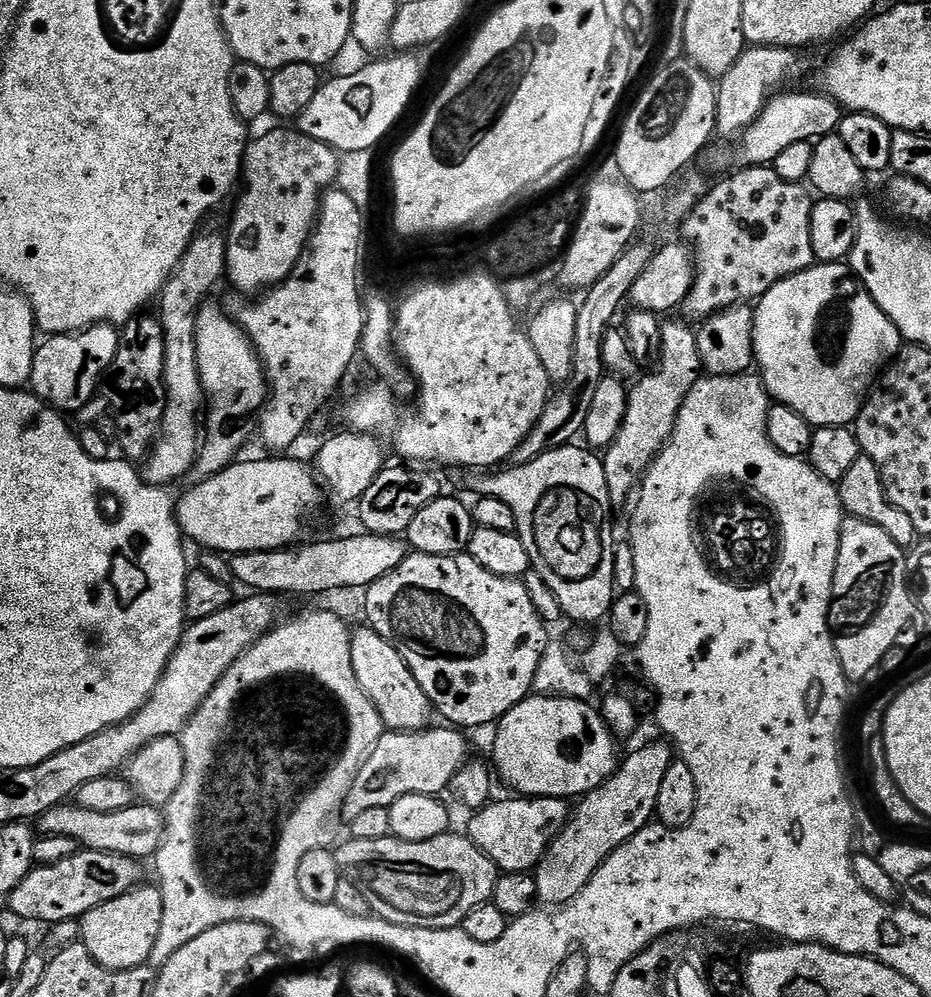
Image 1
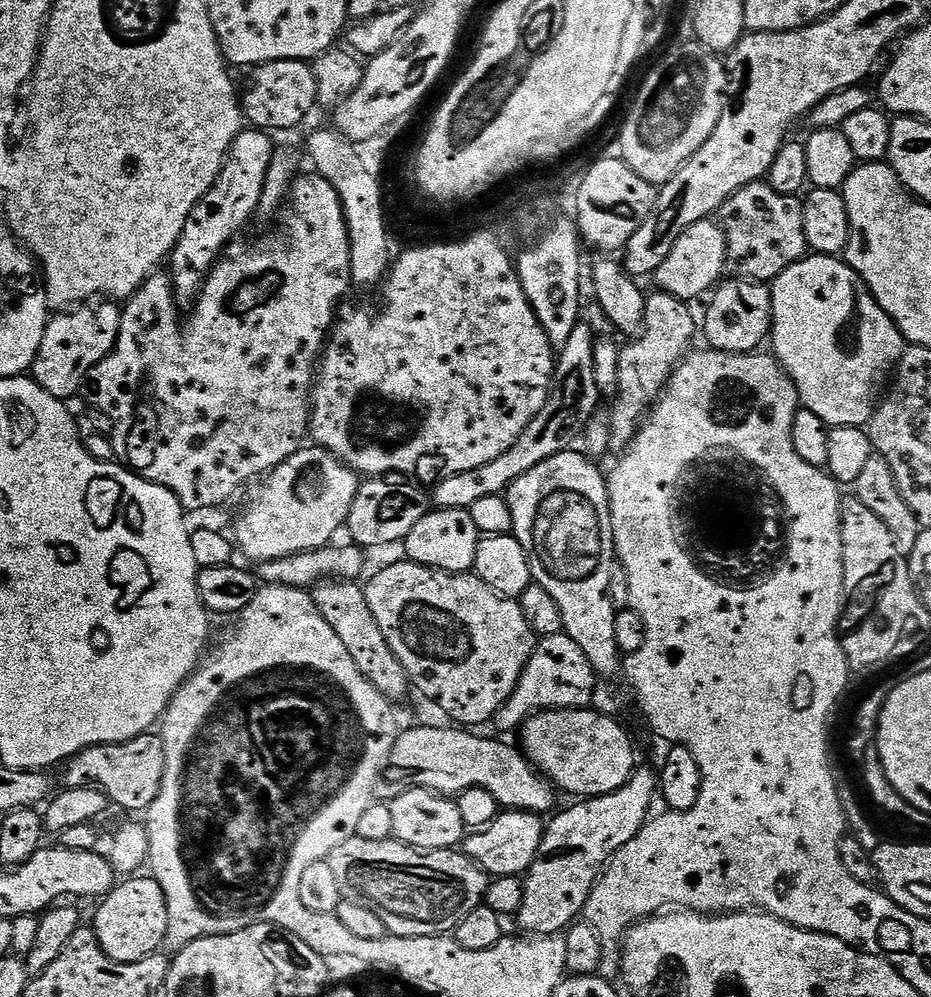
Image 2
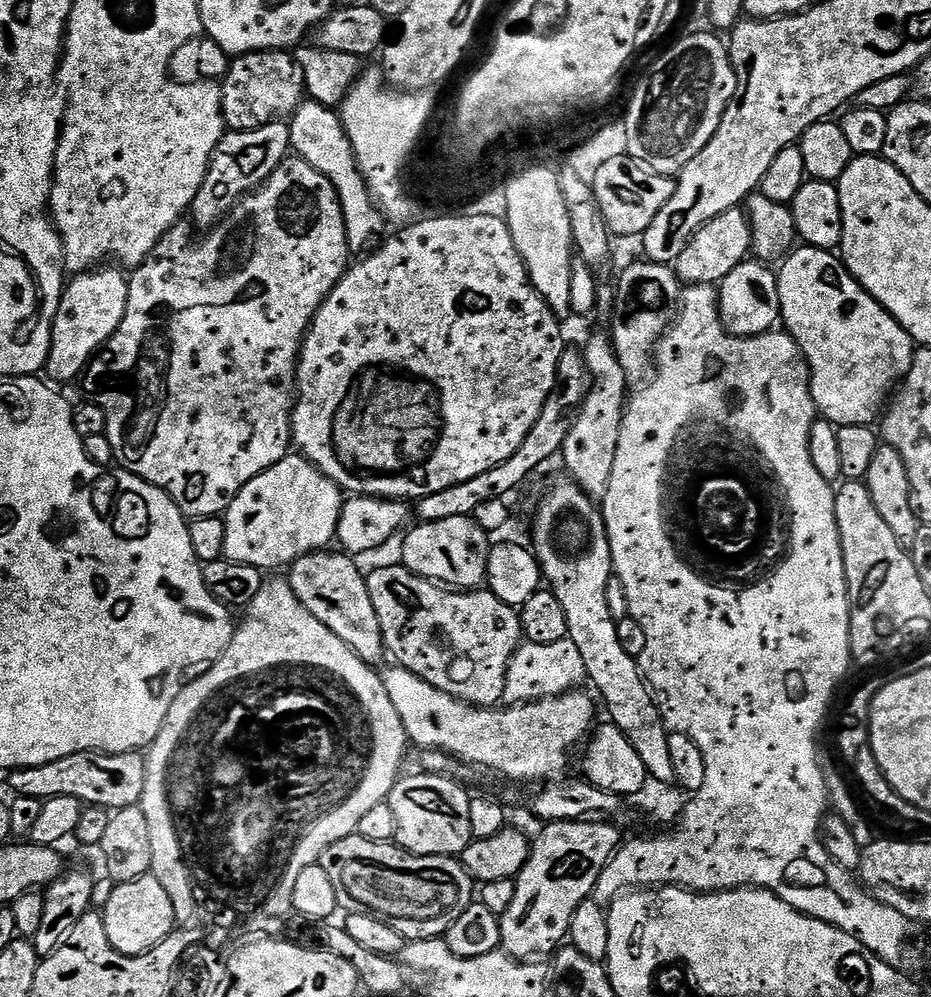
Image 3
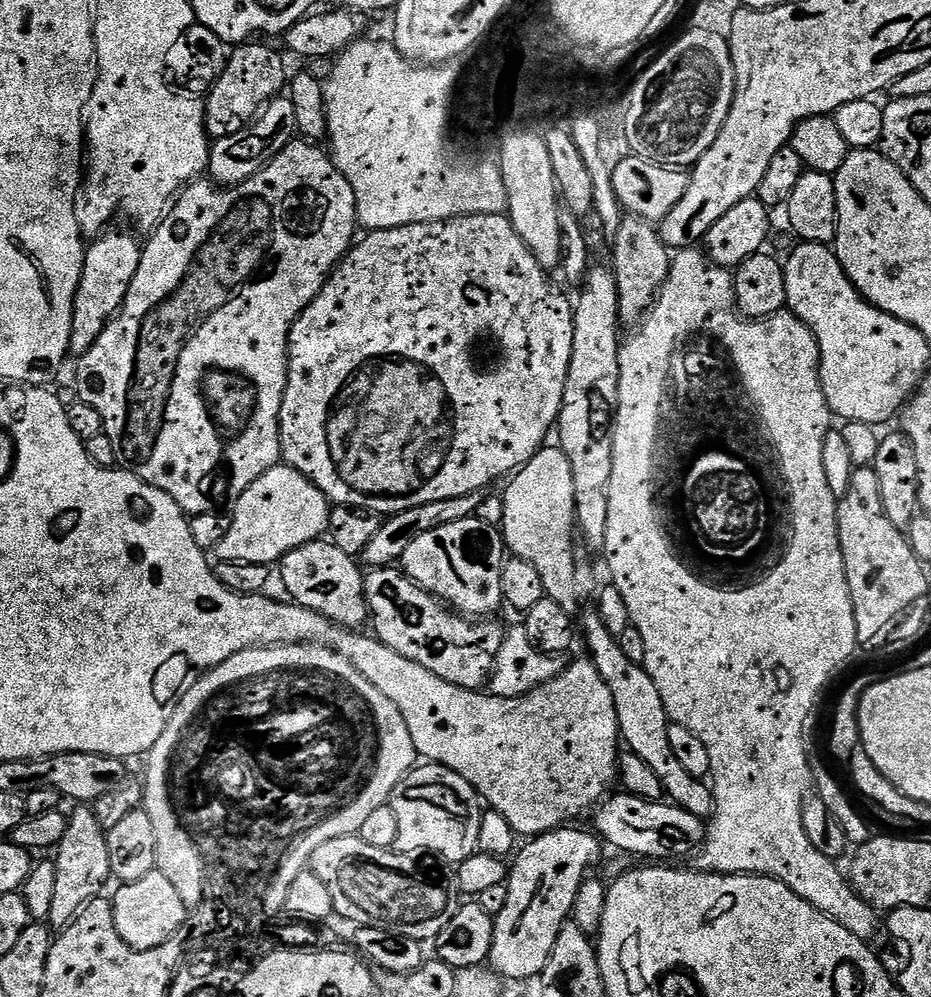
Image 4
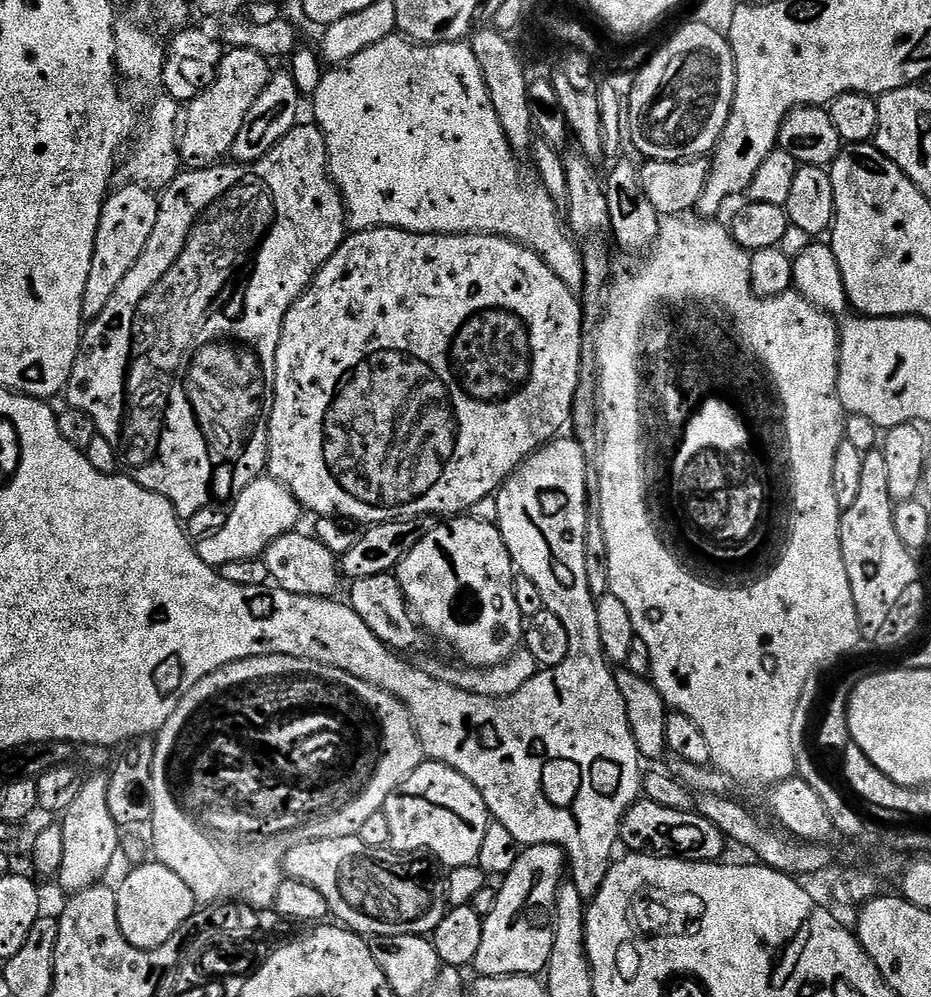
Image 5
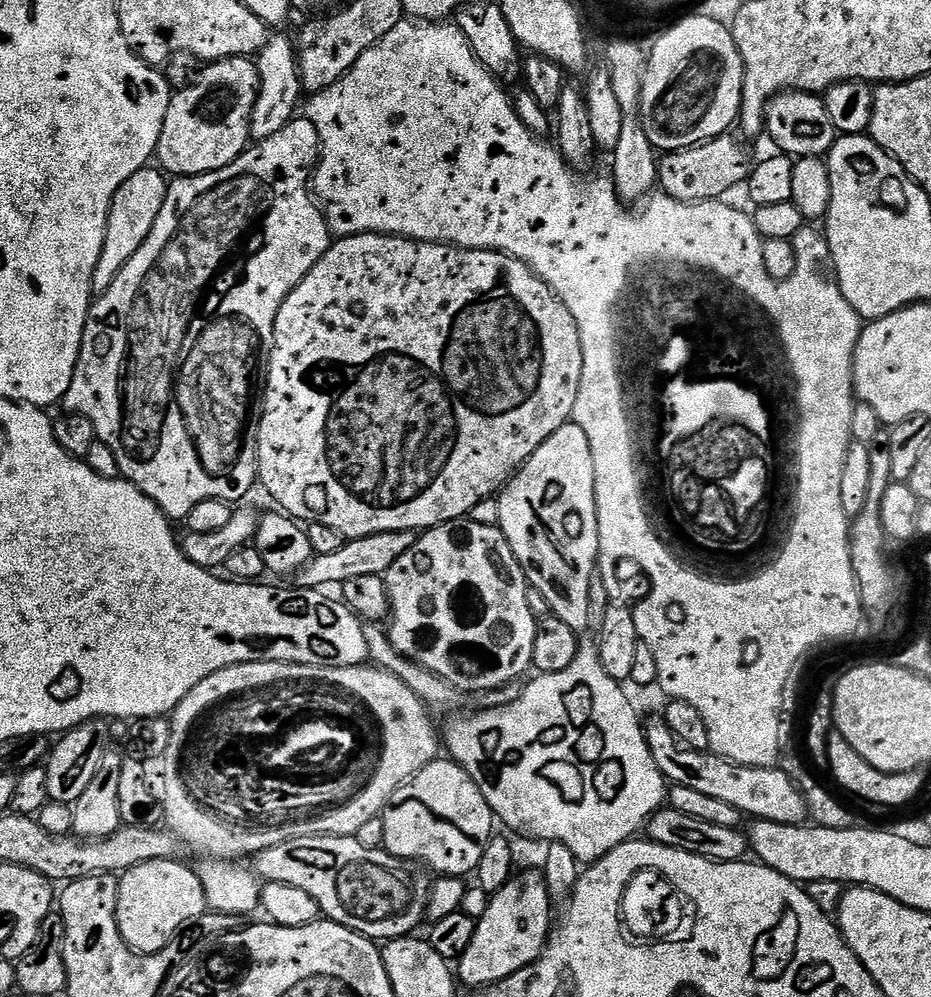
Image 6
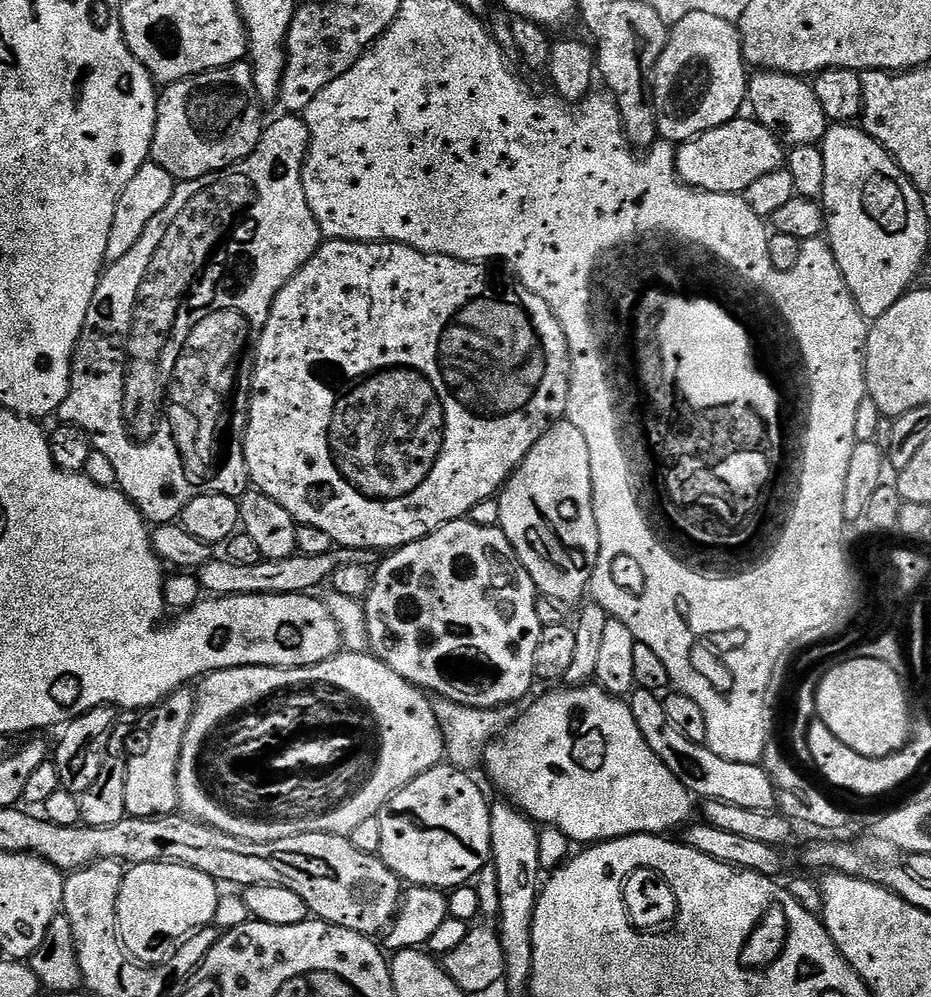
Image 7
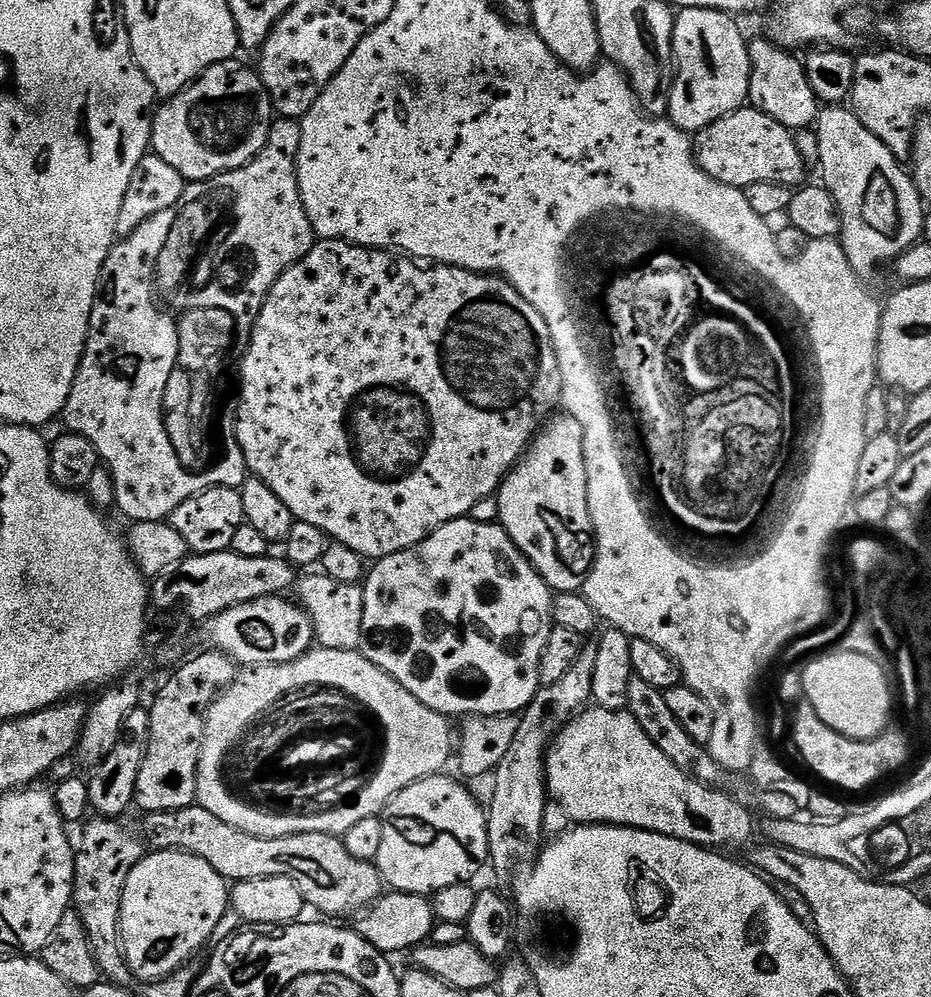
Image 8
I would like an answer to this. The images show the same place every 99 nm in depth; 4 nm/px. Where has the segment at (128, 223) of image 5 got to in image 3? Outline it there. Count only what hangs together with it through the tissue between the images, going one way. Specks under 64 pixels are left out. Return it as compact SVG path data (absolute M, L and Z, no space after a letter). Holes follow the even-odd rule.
M104 266L87 274L73 275L67 281L58 306L58 314L54 318L46 365L47 375L52 375L53 381L72 380L75 376L77 379L92 363L93 356L107 344L114 330L122 326L122 318L126 314L129 281L129 277L123 274L125 275L119 267Z

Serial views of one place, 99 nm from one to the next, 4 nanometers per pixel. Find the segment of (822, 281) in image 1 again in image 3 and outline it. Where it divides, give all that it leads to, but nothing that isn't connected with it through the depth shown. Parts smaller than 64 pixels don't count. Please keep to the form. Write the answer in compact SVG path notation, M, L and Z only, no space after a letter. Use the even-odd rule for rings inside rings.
M797 247L779 265L776 281L780 318L808 364L817 413L837 426L875 425L881 419L898 381L910 370L914 353L912 335L848 273L843 259L835 251Z

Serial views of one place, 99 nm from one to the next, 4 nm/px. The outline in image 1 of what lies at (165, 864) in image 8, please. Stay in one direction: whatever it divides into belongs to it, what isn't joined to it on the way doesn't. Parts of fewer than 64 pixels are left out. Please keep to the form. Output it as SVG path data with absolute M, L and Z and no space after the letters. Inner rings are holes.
M137 886L110 902L102 902L102 906L94 906L94 910L79 919L79 943L90 950L94 962L112 972L145 967L154 938L158 938L158 926L162 922L162 894L159 887L144 887Z

